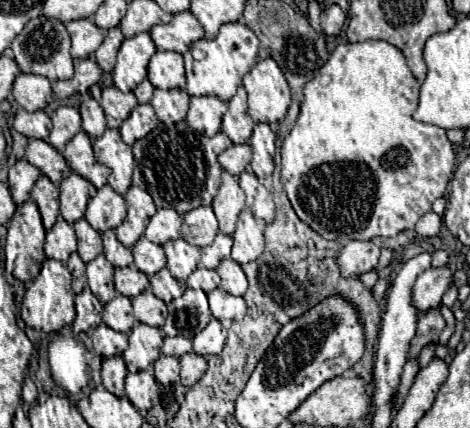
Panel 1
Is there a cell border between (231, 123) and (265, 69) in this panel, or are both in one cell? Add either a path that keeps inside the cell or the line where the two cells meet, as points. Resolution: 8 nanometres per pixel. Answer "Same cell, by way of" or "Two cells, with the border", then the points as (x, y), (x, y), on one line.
Two cells, with the border (243, 85), (247, 92), (247, 111), (250, 115), (250, 118), (252, 118), (252, 120), (255, 123)

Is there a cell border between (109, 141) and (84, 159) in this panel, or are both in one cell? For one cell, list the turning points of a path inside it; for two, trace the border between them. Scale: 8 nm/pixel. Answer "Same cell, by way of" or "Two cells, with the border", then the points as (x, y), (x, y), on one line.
Two cells, with the border (93, 141), (92, 148), (96, 160), (98, 160), (100, 164), (103, 164), (105, 167), (109, 168), (109, 176), (107, 183)

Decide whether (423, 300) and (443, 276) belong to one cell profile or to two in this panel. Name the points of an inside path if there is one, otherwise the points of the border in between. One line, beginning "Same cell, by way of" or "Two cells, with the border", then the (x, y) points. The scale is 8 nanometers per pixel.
Same cell, by way of (436, 290)

